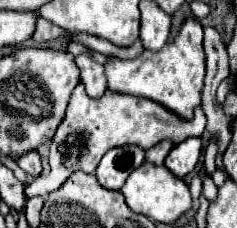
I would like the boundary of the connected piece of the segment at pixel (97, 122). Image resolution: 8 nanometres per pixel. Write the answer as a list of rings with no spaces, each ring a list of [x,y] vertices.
[[[79,83],[71,95],[65,119],[61,121],[53,143],[51,143],[51,153],[53,157],[51,163],[51,173],[37,177],[33,183],[25,187],[27,197],[47,197],[47,193],[59,189],[73,171],[85,171],[85,173],[95,173],[101,157],[121,145],[141,145],[143,149],[149,149],[163,139],[169,139],[173,143],[185,141],[187,137],[201,137],[205,131],[205,113],[201,107],[195,109],[195,117],[191,121],[181,119],[167,107],[163,107],[157,101],[151,99],[141,99],[133,95],[121,95],[121,93],[111,93],[105,91],[103,97],[93,99],[85,93],[85,87]]]

